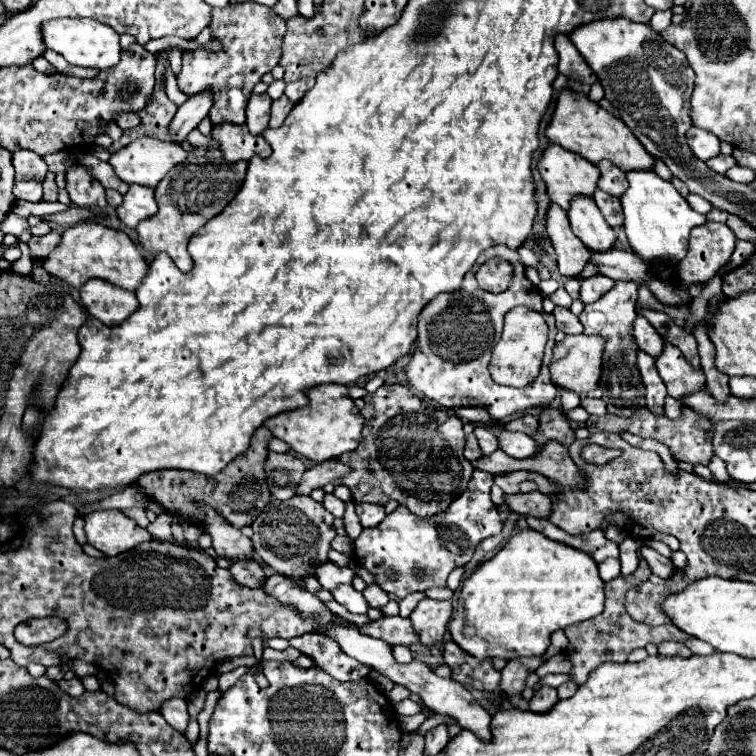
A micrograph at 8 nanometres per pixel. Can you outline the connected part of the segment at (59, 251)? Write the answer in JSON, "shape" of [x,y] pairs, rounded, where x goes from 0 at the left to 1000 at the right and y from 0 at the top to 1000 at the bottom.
{"shape":[[[103,295],[82,308],[79,321],[58,345],[58,356],[63,364],[90,374],[98,382],[106,382],[119,369],[138,369],[153,380],[177,385],[190,369],[196,348],[167,308],[151,306],[132,295]]]}

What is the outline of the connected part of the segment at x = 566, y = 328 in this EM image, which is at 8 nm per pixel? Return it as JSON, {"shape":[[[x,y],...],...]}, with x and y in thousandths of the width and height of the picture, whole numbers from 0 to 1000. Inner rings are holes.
{"shape":[[[735,406],[730,414],[735,419],[738,438],[746,438],[749,443],[765,443],[765,440],[770,440],[770,427],[767,427],[767,422],[762,417],[754,414],[754,409]]]}

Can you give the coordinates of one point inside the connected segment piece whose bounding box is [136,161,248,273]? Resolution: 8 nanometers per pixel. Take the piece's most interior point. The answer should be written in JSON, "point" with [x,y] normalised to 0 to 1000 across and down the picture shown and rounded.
{"point":[253,258]}

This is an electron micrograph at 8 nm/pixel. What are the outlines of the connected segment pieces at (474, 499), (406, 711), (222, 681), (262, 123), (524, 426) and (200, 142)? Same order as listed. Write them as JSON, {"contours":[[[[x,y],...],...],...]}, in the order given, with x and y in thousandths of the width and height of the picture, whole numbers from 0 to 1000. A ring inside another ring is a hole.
{"contours":[[[[627,620],[614,652],[598,663],[590,679],[569,687],[556,687],[534,668],[526,668],[524,676],[516,679],[503,694],[476,705],[476,710],[468,716],[471,742],[495,761],[497,771],[511,784],[521,784],[526,792],[534,792],[548,782],[563,782],[574,774],[590,774],[595,755],[616,747],[624,739],[630,721],[640,710],[651,710],[664,702],[661,679],[648,660],[651,639],[653,631],[648,626]],[[513,753],[526,758],[524,769],[511,763]]],[[[534,925],[529,930],[519,930],[519,935],[521,935],[521,940],[526,946],[550,946],[550,943],[556,943],[556,933],[548,930],[545,925]]],[[[317,881],[304,889],[294,890],[288,894],[288,910],[290,913],[296,917],[296,914],[300,914],[303,910],[306,910],[323,890],[325,890],[332,884],[325,881]]],[[[333,126],[325,142],[325,165],[336,179],[347,179],[357,163],[357,139],[360,131],[349,126]]],[[[693,549],[693,552],[685,552],[680,557],[672,557],[667,562],[672,570],[688,570],[688,573],[696,573],[696,575],[704,575],[709,573],[712,567],[712,552],[706,549]]],[[[262,171],[253,173],[246,183],[246,185],[259,194],[280,194],[283,197],[290,196],[290,189],[282,184],[275,184],[275,181],[267,179]]]]}

